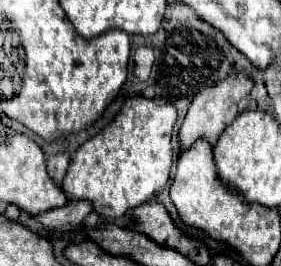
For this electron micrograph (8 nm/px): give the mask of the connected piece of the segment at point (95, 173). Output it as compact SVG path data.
M141 92L127 96L115 118L77 148L61 188L69 200L91 200L95 212L105 220L119 218L129 208L151 200L169 180L175 122L177 108L171 102L147 98Z

